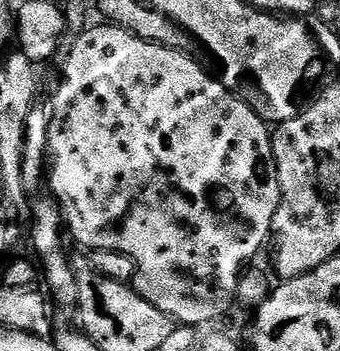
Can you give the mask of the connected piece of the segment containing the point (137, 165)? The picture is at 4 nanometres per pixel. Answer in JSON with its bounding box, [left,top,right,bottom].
[48,23,280,327]

